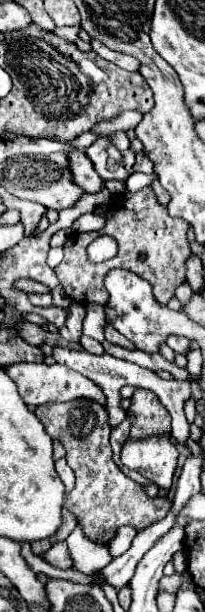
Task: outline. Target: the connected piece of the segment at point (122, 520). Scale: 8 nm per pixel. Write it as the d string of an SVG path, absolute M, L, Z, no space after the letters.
M74 399L68 403L46 403L36 409L36 417L52 439L58 439L66 449L66 461L76 475L76 487L68 493L64 507L76 515L84 535L94 543L108 543L118 527L130 525L136 531L164 519L172 507L168 497L148 497L142 485L128 479L112 461L110 423L106 409L90 399Z

